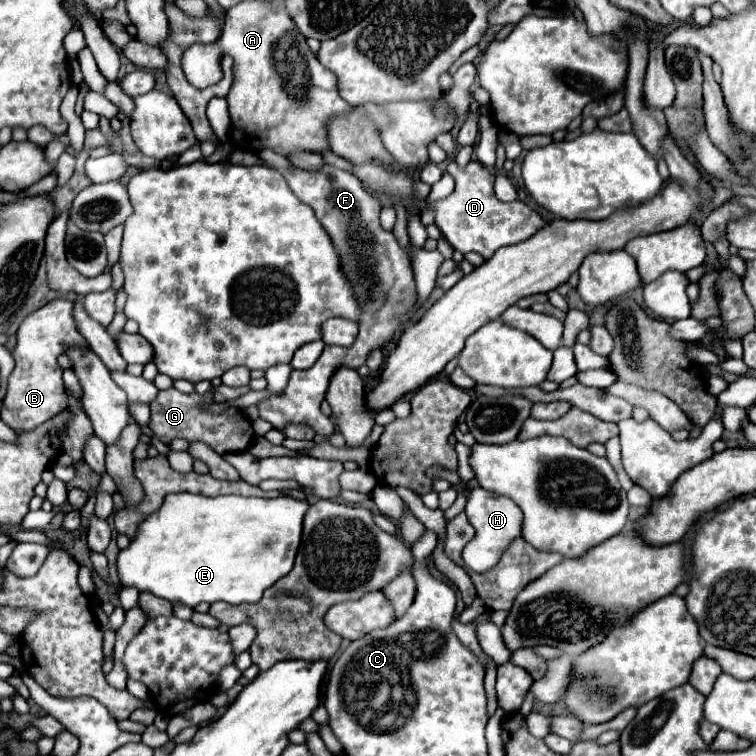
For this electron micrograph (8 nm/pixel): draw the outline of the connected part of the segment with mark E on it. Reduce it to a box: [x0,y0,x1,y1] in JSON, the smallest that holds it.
[118,493,310,607]

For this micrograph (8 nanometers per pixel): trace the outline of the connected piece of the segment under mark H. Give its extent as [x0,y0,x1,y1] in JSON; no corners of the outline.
[462,487,522,573]

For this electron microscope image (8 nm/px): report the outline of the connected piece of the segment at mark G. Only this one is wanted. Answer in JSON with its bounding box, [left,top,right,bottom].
[150,387,254,455]

